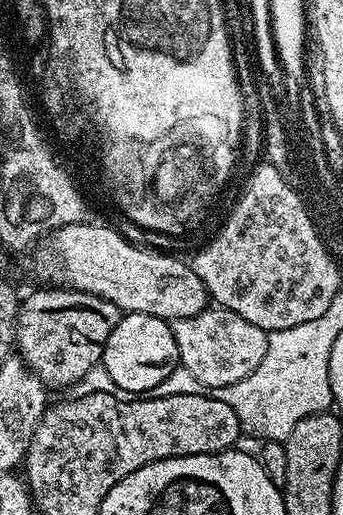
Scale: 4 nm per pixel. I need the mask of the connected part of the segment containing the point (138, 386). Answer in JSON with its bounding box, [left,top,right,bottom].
[101,312,181,394]

